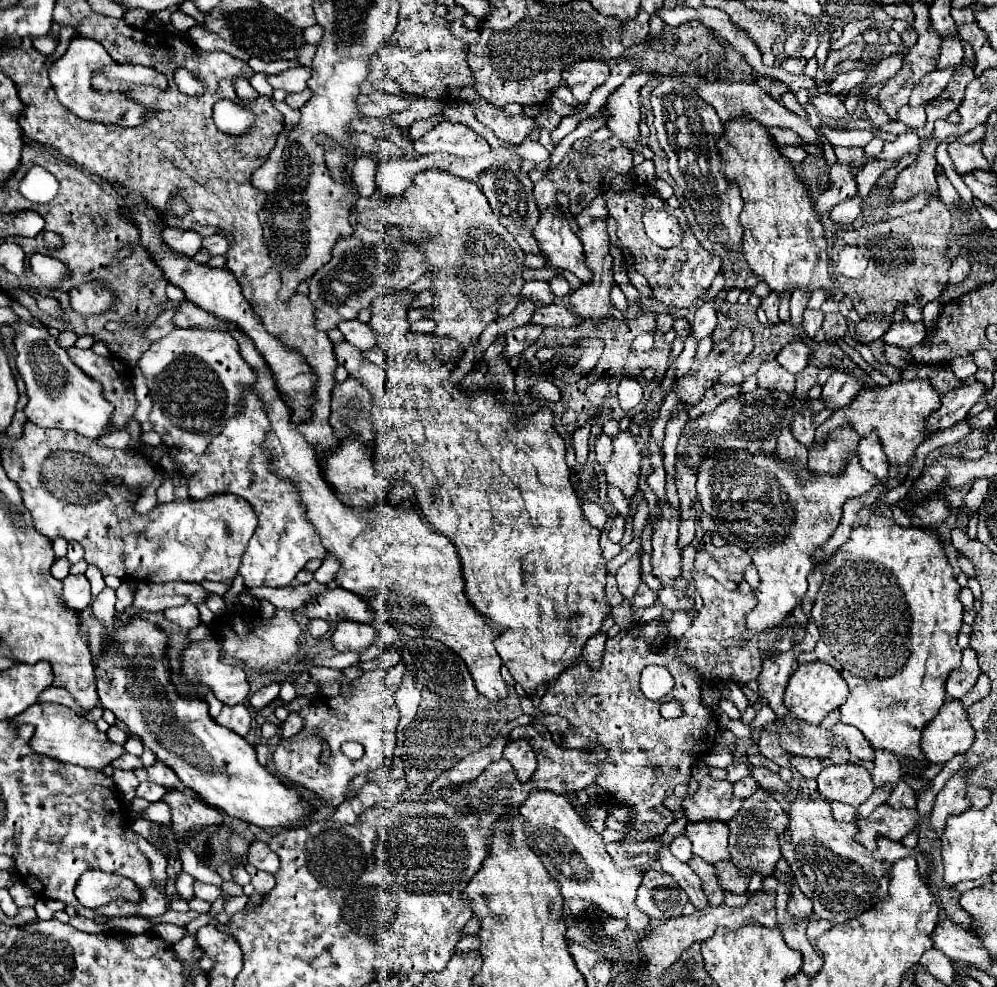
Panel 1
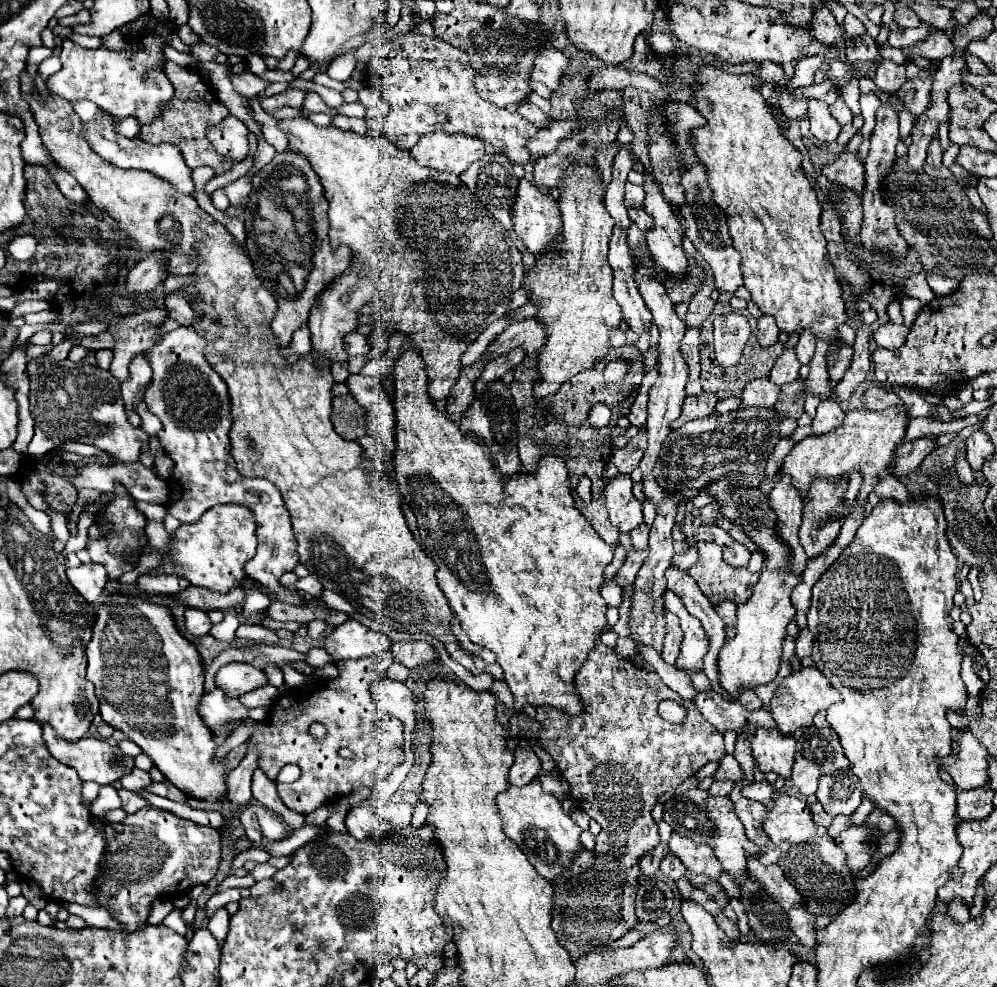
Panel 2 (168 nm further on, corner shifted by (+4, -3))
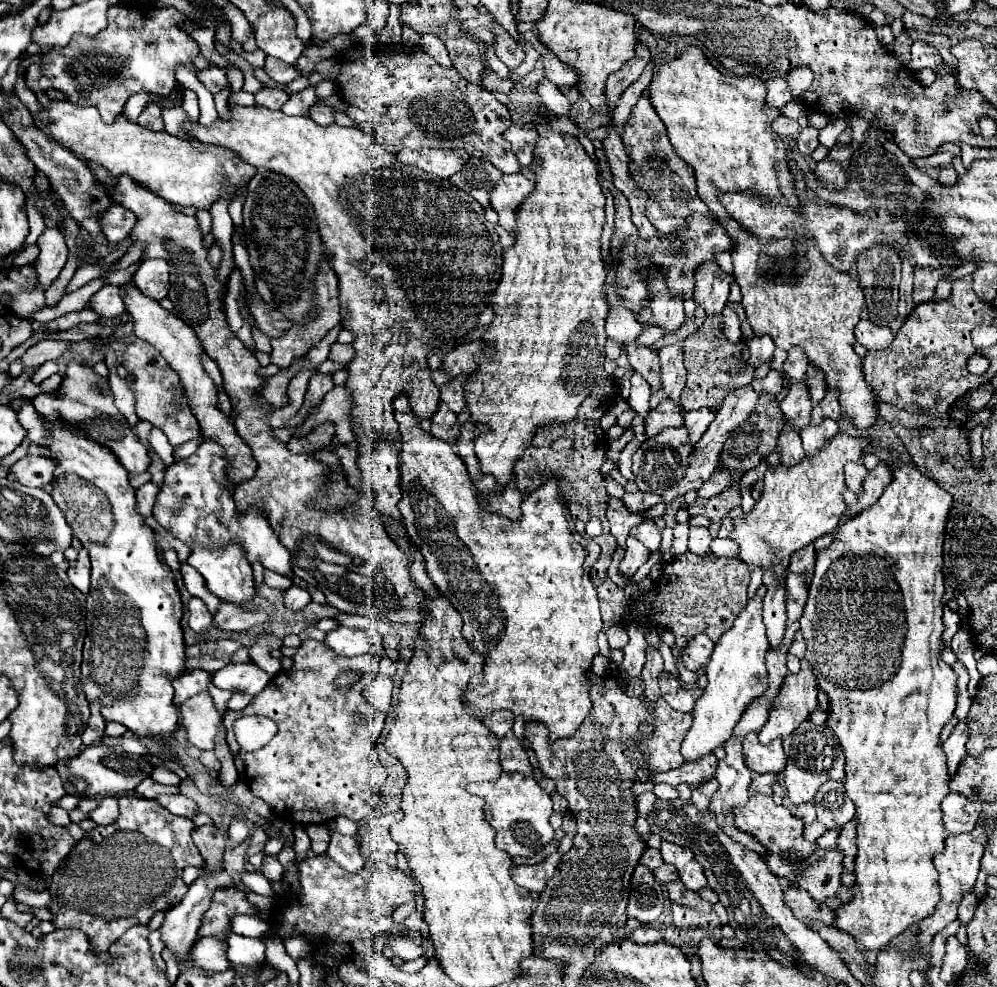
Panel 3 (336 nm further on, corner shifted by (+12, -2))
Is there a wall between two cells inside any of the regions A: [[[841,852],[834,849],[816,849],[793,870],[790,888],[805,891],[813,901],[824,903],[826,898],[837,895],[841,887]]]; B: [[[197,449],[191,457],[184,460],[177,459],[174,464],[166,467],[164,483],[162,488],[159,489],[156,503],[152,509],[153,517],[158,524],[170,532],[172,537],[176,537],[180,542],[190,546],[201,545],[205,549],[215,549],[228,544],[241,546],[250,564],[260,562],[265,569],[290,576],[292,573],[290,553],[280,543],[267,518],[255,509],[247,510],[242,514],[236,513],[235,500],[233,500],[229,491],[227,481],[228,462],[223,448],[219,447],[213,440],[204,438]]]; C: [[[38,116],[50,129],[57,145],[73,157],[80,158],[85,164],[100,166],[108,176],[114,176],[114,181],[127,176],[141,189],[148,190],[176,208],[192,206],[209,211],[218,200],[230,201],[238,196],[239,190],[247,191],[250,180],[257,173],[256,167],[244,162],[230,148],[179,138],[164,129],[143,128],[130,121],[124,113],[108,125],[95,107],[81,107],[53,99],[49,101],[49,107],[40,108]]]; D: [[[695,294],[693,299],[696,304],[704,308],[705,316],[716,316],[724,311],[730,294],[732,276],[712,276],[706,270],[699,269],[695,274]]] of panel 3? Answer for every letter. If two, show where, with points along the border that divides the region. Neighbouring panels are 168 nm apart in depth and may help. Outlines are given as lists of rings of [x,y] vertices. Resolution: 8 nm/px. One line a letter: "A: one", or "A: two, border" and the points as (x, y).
A: one
B: one
C: one
D: one

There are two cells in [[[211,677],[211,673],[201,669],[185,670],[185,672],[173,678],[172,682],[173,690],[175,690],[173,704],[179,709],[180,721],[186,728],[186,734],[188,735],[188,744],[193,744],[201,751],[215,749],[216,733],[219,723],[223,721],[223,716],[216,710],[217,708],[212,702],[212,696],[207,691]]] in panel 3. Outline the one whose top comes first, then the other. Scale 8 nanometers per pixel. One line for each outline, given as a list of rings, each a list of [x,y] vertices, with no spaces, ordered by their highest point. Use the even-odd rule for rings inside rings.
[[[196,669],[192,671],[185,670],[185,672],[173,678],[172,687],[175,690],[173,704],[180,707],[188,698],[199,694],[200,691],[207,691],[211,677],[211,673]]]
[[[200,691],[178,707],[188,744],[193,744],[201,751],[215,749],[216,733],[219,723],[223,721],[223,716],[212,701],[208,691]]]

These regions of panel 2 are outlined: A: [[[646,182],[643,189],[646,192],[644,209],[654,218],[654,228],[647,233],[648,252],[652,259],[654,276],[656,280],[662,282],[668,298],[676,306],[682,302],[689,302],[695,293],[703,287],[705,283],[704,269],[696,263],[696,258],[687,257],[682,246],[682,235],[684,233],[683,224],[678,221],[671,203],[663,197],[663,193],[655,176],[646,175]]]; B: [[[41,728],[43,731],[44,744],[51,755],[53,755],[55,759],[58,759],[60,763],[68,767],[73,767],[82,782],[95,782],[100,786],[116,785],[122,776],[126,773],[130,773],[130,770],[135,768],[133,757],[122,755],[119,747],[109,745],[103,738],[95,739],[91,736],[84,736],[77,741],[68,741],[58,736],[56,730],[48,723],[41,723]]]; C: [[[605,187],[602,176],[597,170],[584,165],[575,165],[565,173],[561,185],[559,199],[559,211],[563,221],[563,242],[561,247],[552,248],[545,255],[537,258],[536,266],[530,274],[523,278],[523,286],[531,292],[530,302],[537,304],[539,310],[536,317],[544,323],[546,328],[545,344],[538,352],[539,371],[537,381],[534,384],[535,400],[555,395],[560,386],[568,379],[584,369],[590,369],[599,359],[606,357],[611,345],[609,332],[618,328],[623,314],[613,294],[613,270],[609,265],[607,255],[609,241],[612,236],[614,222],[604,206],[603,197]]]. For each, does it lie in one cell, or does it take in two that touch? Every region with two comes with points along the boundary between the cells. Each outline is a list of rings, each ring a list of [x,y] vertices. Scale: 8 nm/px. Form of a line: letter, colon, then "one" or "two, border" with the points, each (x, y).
A: two, border (687, 257), (686, 271), (682, 276), (678, 277), (662, 269), (652, 260)
B: one
C: one

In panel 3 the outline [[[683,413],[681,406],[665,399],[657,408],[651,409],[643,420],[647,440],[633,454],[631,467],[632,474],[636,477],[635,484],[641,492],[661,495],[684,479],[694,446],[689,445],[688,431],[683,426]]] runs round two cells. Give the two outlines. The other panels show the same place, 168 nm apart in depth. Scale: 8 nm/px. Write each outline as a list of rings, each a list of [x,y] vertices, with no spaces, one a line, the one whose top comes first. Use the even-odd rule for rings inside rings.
[[[665,399],[657,408],[651,409],[644,419],[644,431],[647,438],[657,436],[664,429],[684,425],[683,409],[672,400]]]
[[[685,426],[677,428],[668,428],[662,430],[660,434],[652,438],[647,438],[636,453],[632,456],[632,474],[636,477],[635,484],[641,492],[652,492],[652,494],[661,495],[664,491],[669,490],[675,484],[684,479],[686,469],[691,462],[691,454],[693,454],[694,446],[689,445],[688,431]]]

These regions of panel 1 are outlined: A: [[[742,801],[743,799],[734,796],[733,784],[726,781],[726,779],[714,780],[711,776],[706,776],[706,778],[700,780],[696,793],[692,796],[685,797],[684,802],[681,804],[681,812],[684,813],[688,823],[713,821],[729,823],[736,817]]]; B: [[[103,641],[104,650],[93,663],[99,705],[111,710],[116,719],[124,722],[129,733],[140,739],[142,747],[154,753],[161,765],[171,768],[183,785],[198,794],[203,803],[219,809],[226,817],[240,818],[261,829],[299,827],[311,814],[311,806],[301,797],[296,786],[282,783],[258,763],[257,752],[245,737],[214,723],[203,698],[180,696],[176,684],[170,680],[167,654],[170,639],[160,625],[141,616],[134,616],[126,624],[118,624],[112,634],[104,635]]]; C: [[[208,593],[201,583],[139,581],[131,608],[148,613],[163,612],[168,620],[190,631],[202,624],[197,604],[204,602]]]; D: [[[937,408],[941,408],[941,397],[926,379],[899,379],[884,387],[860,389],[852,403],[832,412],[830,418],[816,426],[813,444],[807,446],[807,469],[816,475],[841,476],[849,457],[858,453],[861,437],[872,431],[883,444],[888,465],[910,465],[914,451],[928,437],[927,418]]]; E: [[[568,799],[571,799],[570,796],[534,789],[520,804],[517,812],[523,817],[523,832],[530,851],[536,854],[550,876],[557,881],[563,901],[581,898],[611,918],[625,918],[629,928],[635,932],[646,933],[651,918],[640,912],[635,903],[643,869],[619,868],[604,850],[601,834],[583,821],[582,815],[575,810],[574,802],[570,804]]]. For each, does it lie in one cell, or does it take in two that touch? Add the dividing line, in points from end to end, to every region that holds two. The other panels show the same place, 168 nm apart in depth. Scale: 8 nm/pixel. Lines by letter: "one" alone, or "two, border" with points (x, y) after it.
A: one
B: one
C: two, border (196, 605), (187, 602), (168, 607), (163, 612)
D: two, border (860, 437), (846, 424), (836, 427), (827, 436), (824, 443), (813, 443)
E: one

